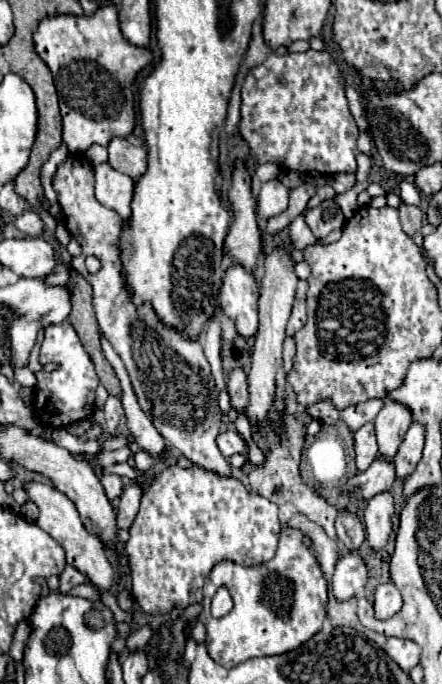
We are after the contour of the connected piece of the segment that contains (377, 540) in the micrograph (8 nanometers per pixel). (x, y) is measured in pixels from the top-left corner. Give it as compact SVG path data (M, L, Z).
M380 492L368 500L364 508L364 526L368 532L368 542L374 550L386 546L386 540L392 532L392 514L394 514L394 500L390 492Z

